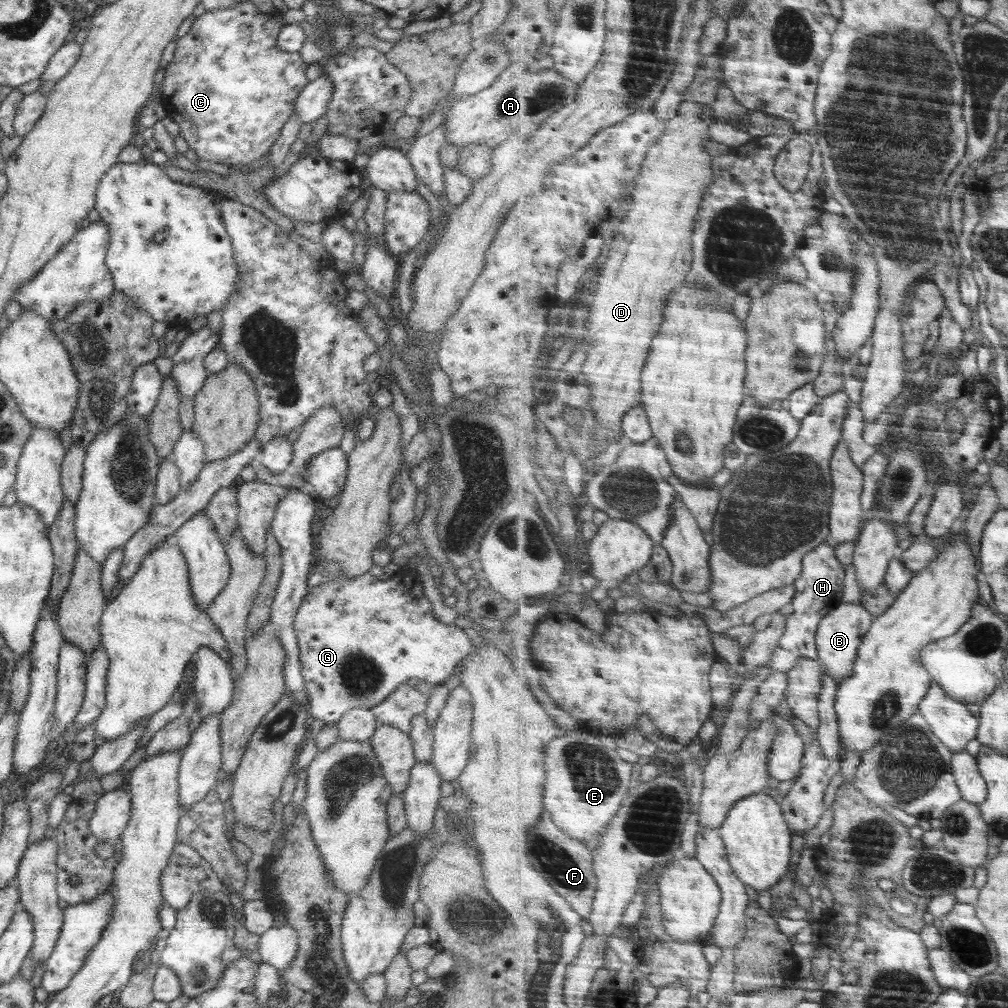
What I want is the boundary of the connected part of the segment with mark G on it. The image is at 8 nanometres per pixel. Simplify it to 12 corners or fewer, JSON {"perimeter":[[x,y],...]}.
{"perimeter":[[416,570],[312,587],[293,627],[311,719],[444,683],[473,651]]}

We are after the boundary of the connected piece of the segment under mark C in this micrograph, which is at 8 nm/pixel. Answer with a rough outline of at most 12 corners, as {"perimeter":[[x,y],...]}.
{"perimeter":[[206,11],[162,109],[203,164],[249,172],[309,80],[282,14]]}

